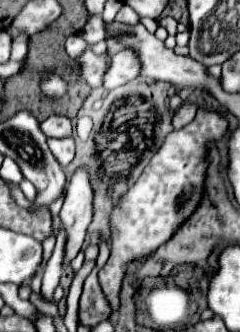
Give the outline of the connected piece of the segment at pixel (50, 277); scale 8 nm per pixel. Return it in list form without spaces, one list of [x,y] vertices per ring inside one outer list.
[[[61,230],[59,236],[57,236],[57,244],[55,244],[55,250],[53,250],[53,256],[51,260],[47,262],[47,268],[43,272],[43,282],[41,282],[41,296],[49,302],[55,304],[53,300],[53,292],[59,284],[59,278],[63,274],[63,248],[65,248],[65,232]]]

